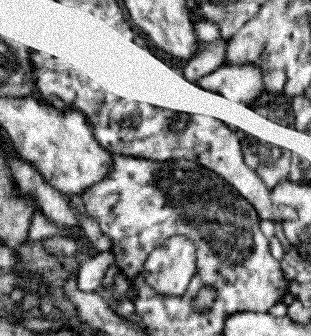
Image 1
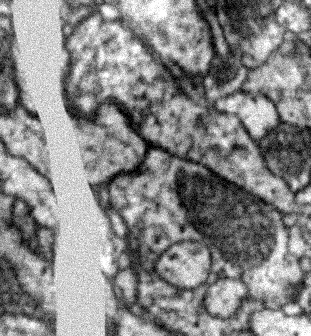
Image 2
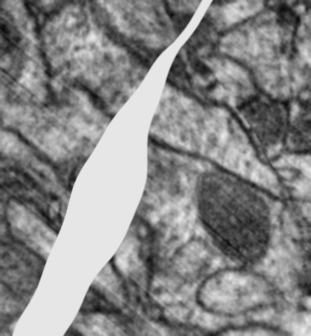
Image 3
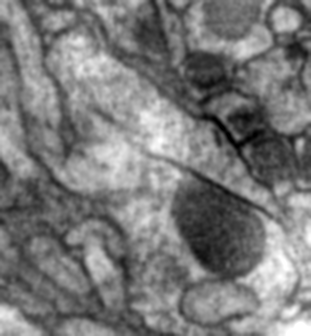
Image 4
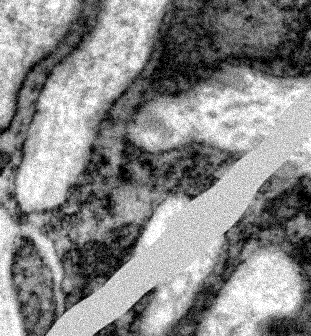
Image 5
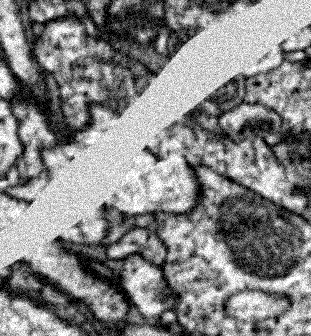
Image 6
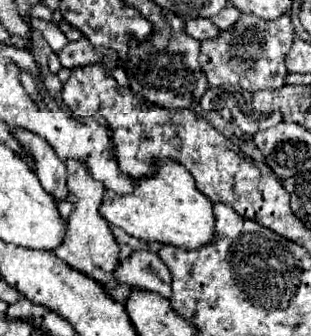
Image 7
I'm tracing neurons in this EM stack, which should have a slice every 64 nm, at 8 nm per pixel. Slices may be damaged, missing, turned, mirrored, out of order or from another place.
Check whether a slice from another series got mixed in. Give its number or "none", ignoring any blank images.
5

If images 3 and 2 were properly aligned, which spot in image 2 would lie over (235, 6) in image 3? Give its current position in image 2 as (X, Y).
(261, 42)

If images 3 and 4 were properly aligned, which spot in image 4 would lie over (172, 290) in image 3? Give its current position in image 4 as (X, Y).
(151, 298)

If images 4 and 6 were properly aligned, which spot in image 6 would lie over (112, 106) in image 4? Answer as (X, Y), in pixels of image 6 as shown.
(102, 93)

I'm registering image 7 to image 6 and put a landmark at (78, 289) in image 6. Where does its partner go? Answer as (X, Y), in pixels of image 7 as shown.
(80, 314)

